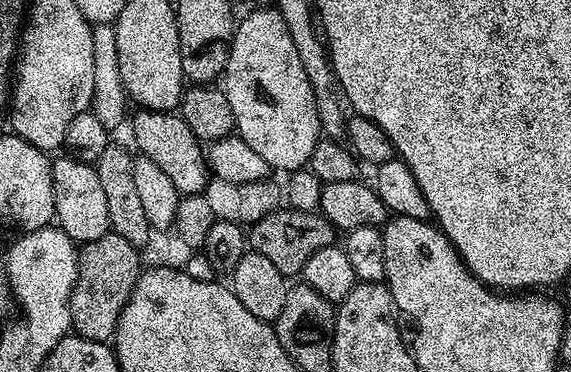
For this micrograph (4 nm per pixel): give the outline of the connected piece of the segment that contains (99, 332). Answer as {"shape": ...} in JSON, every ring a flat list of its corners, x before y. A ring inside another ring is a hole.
{"shape":[[113,232,100,240,81,243,78,251,78,279,70,297,70,325,79,338,109,343,114,337,120,312,132,296,138,282,139,247,128,244,124,236]]}

